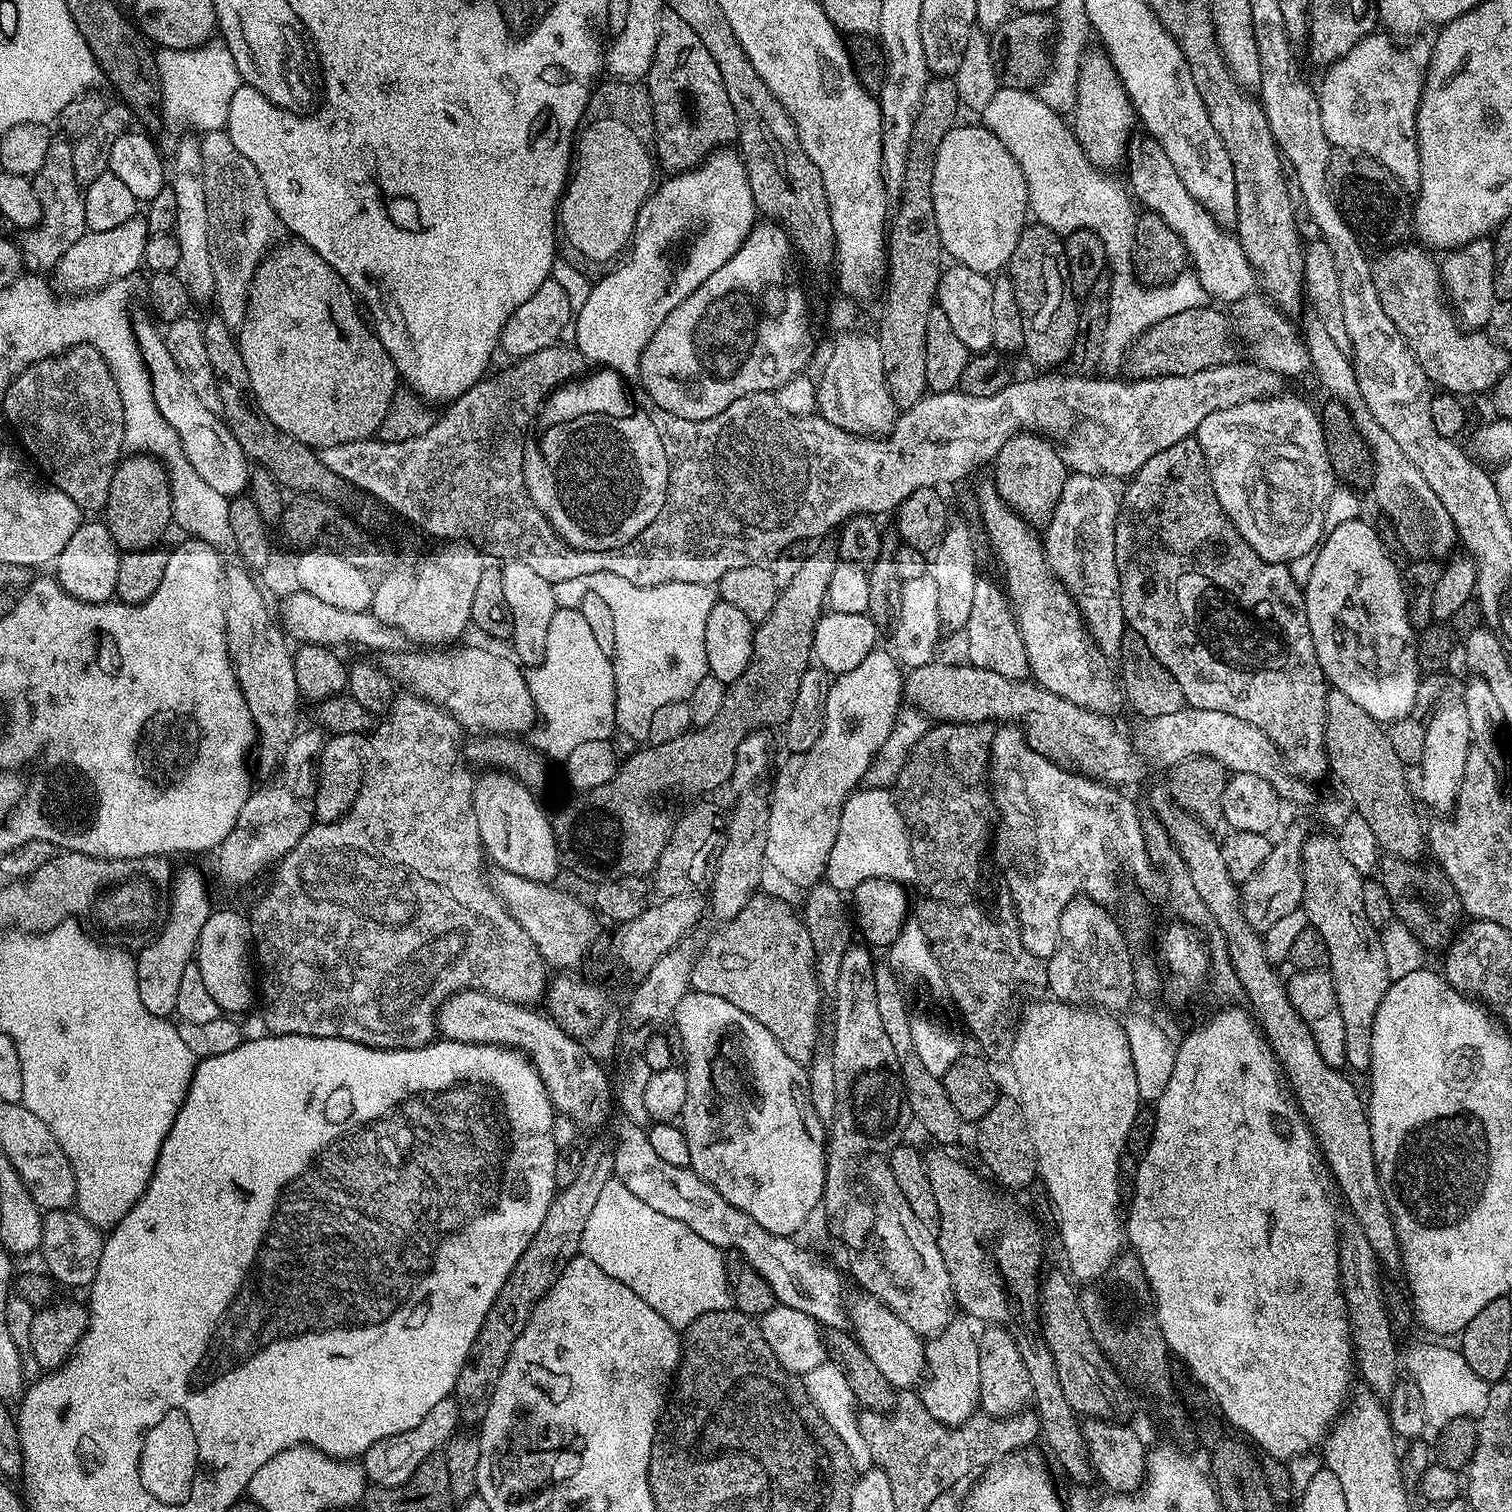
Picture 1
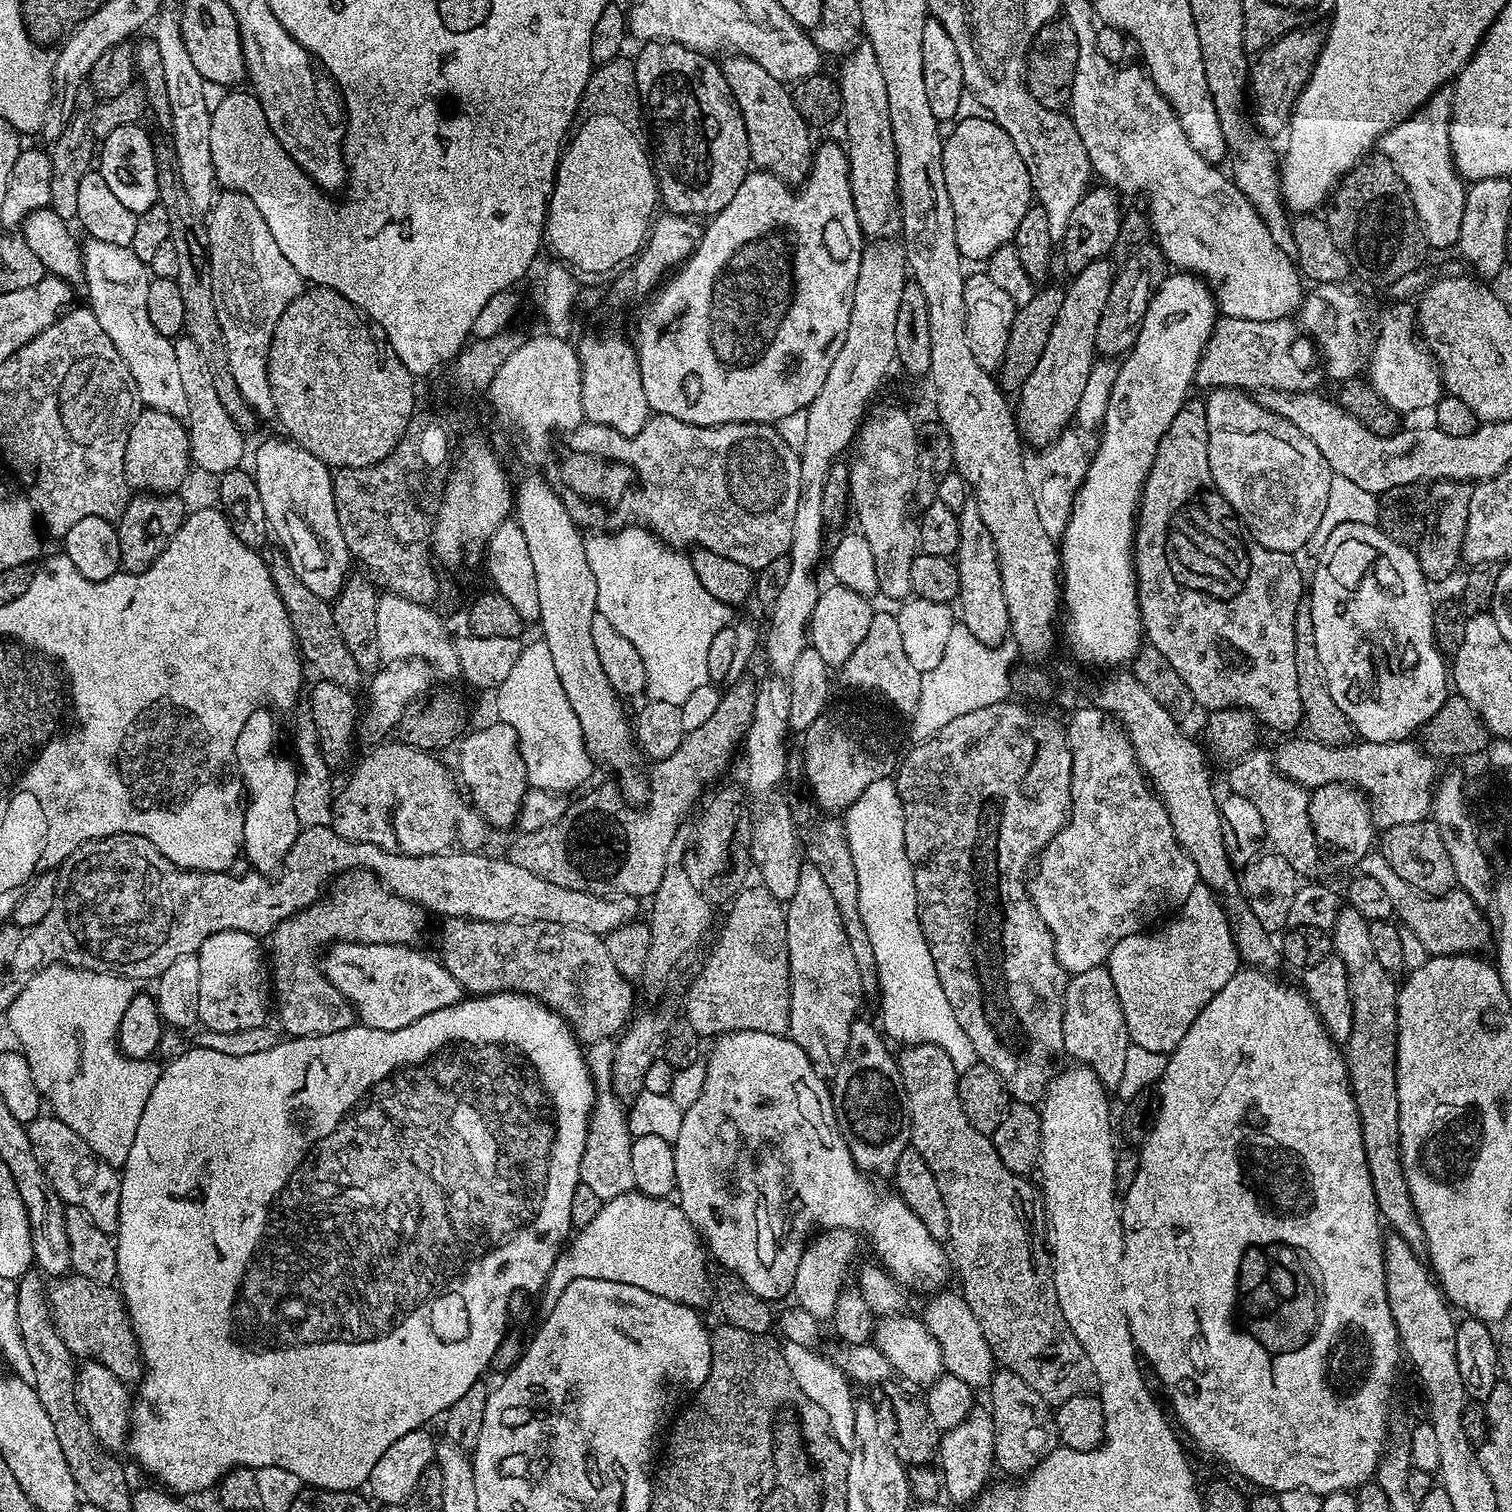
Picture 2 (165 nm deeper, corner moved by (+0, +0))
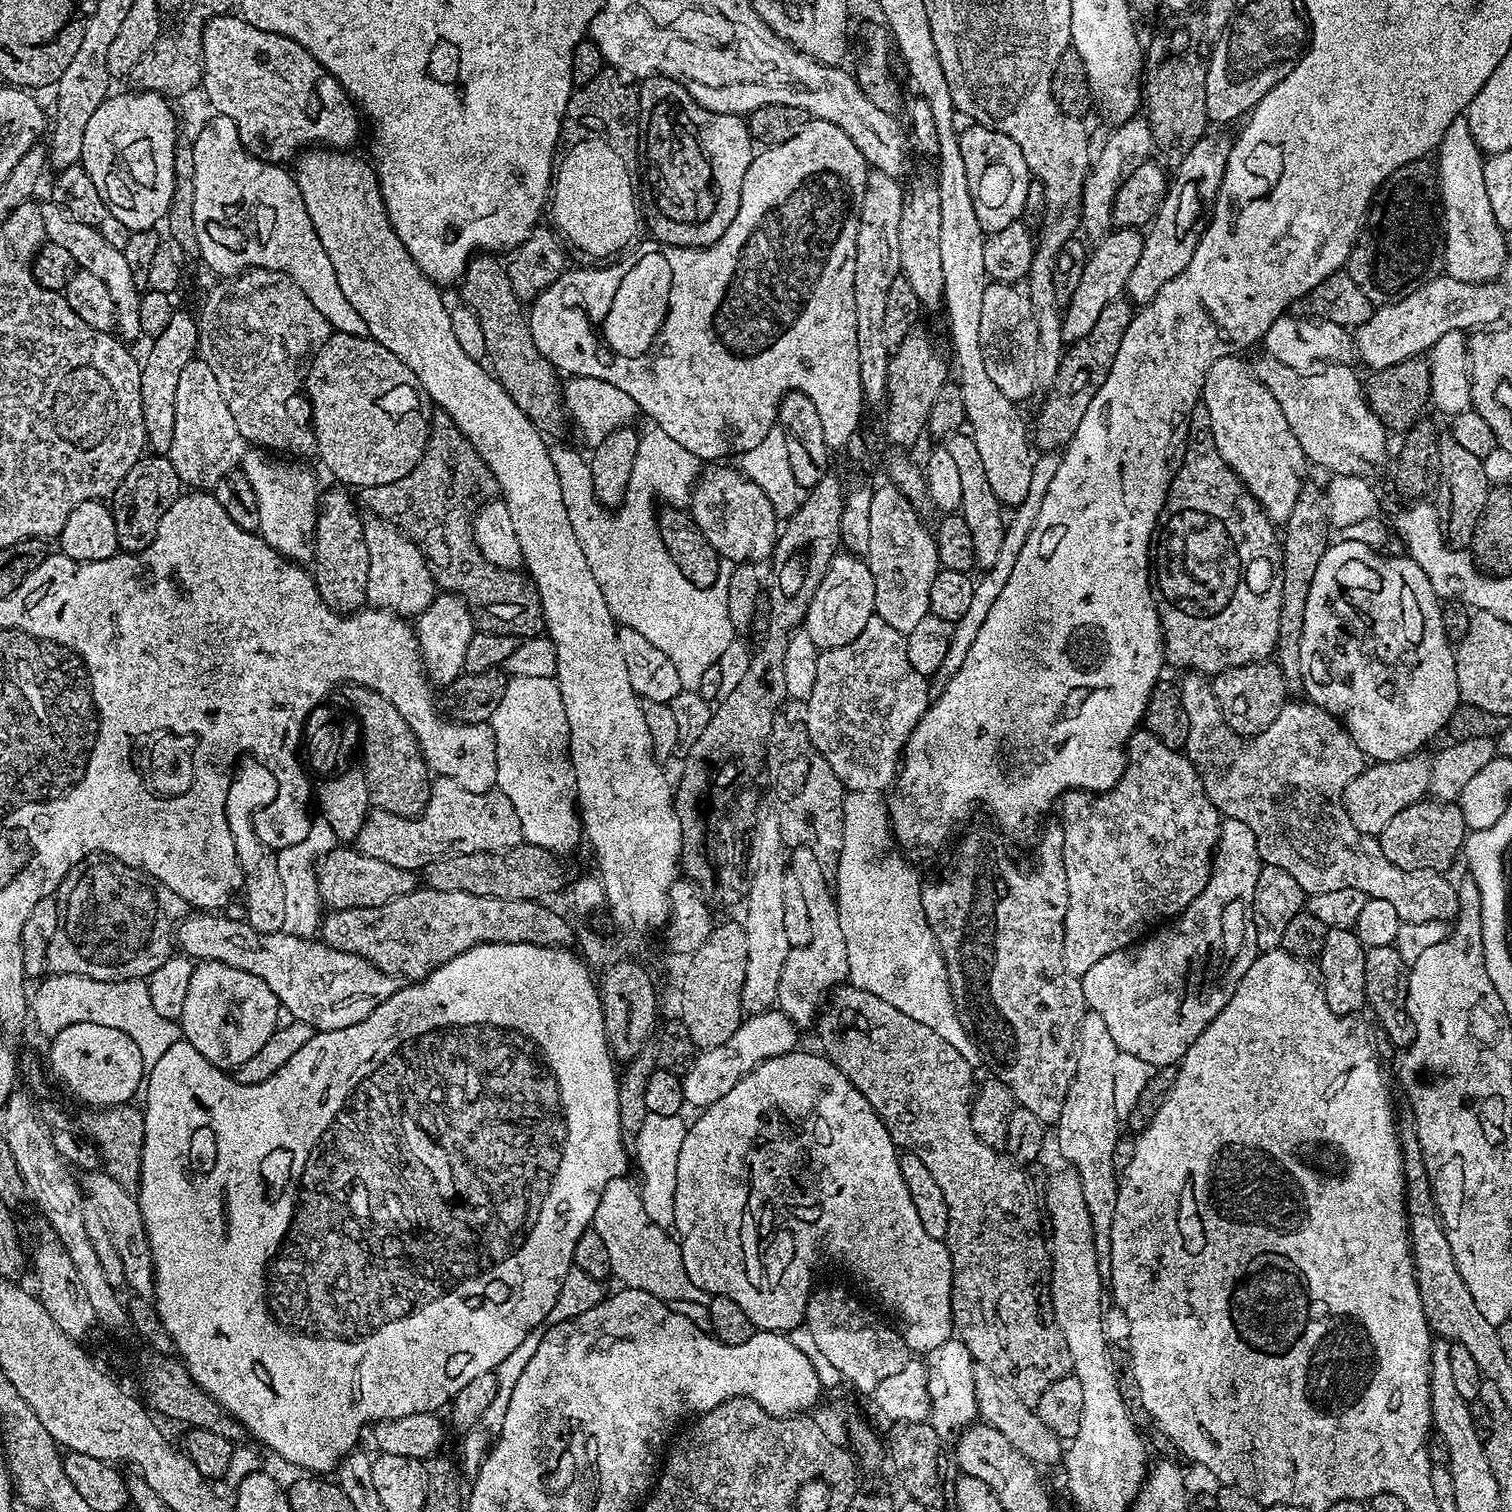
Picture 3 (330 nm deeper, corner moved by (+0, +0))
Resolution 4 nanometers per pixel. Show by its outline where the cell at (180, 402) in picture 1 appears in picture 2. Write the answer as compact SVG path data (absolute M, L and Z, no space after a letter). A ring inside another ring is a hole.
M85 239L83 283L88 283L88 296L98 326L106 330L110 342L122 354L122 362L134 378L139 403L144 408L162 410L179 418L187 417L186 390L182 390L182 377L178 375L178 358L174 358L174 343L169 337L158 334L146 314L146 290L150 279L149 269L129 246L114 246L114 242Z

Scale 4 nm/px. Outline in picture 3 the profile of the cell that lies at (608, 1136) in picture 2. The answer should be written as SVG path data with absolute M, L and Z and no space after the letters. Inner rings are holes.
M615 1176L606 1184L602 1192L602 1198L595 1210L595 1218L592 1219L593 1231L601 1235L602 1242L606 1245L610 1257L611 1275L620 1280L620 1284L628 1288L641 1289L650 1293L653 1299L663 1303L679 1304L678 1302L696 1302L700 1306L707 1305L710 1296L704 1290L694 1286L684 1268L681 1246L677 1239L665 1228L654 1224L644 1211L642 1195L637 1187L628 1181L627 1177Z

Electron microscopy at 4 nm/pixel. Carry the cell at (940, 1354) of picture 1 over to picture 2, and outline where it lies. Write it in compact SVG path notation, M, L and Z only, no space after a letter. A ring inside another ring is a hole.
M980 1406L973 1407L967 1416L950 1431L941 1433L938 1442L936 1460L938 1463L942 1486L945 1492L956 1502L971 1503L987 1485L987 1478L992 1471L995 1461L994 1426L992 1415Z

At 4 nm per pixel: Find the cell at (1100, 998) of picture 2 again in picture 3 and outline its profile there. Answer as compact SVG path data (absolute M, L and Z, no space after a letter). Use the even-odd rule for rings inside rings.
M1085 1011L1080 1023L1076 1054L1076 1073L1070 1082L1060 1119L1054 1125L1060 1152L1082 1182L1082 1194L1092 1215L1098 1258L1107 1261L1110 1254L1110 1226L1114 1222L1114 1202L1118 1198L1116 1143L1120 1140L1122 1117L1114 1110L1114 1062L1118 1049L1102 1014Z

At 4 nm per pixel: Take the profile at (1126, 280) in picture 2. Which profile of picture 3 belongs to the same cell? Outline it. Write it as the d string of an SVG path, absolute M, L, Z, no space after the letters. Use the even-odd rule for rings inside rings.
M1121 298L1110 302L1098 323L1086 334L1086 338L1075 341L1065 351L1064 359L1060 361L1054 382L1047 389L1048 397L1036 416L1036 432L1034 428L1034 444L1040 452L1060 452L1067 448L1082 423L1083 416L1094 402L1094 394L1102 390L1102 382L1110 374L1110 366L1114 366L1114 358L1118 358L1118 346L1122 346L1122 337L1130 326L1134 315L1134 305L1131 300Z

